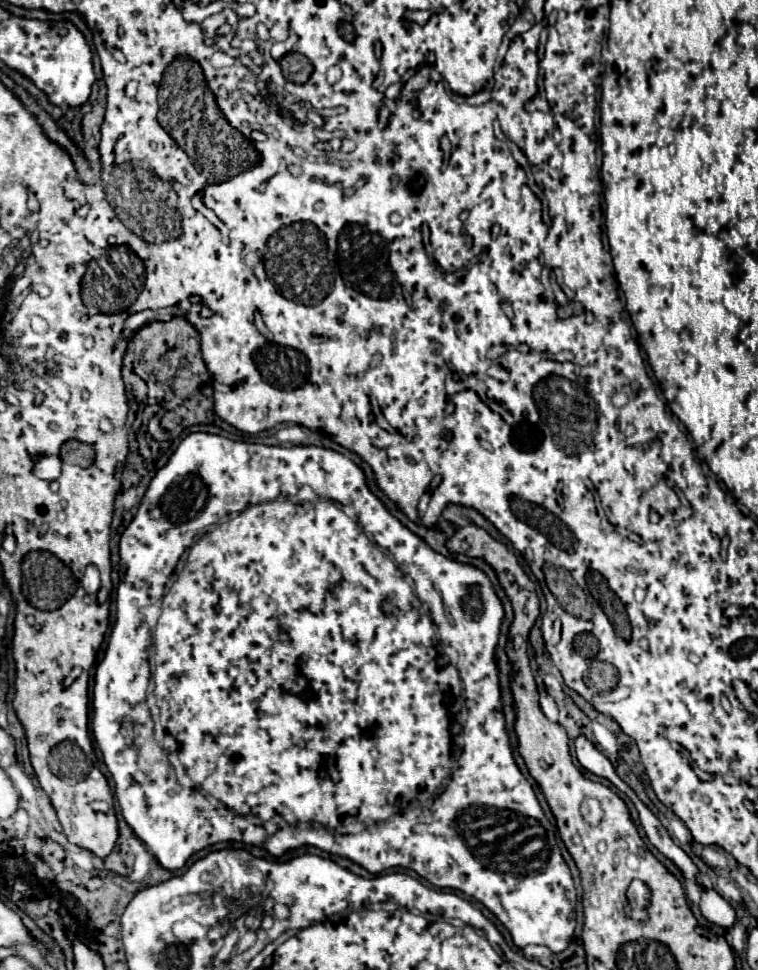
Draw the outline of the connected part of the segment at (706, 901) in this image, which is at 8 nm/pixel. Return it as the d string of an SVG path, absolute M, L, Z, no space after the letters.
M714 889L702 891L700 911L702 911L702 915L704 915L710 923L714 923L714 925L718 925L718 927L728 929L728 927L732 927L732 925L736 923L736 913L734 913L734 909L732 909L730 903L724 901Z

